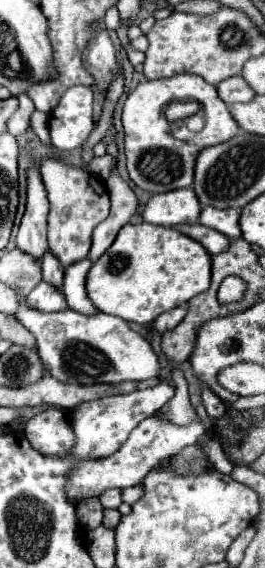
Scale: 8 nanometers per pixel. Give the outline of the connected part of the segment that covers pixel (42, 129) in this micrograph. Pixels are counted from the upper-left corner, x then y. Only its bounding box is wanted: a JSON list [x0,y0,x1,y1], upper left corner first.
[32,111,52,147]

